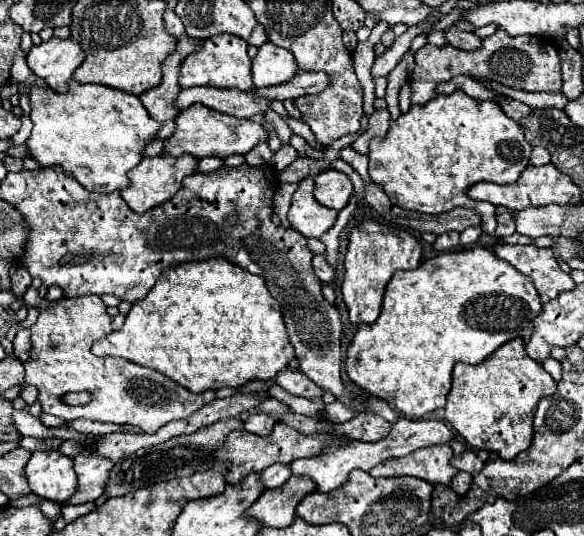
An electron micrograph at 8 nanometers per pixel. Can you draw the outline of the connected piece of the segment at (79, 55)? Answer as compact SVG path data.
M52 37L50 41L32 45L28 53L28 67L34 75L46 79L54 91L66 93L68 81L84 57L86 53L76 41Z

